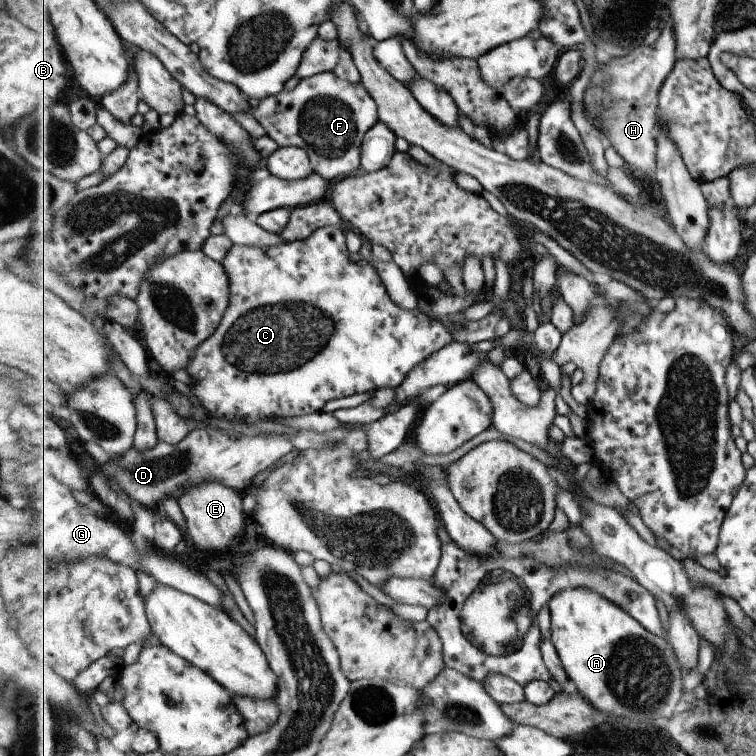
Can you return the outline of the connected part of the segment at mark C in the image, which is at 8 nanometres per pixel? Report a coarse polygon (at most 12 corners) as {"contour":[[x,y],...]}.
{"contour":[[347,227],[233,245],[189,390],[276,422],[440,351]]}

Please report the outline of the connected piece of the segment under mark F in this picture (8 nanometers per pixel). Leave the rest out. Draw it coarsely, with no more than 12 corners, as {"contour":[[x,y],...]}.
{"contour":[[334,71],[261,100],[280,148],[333,183],[360,174],[380,120],[362,82]]}

